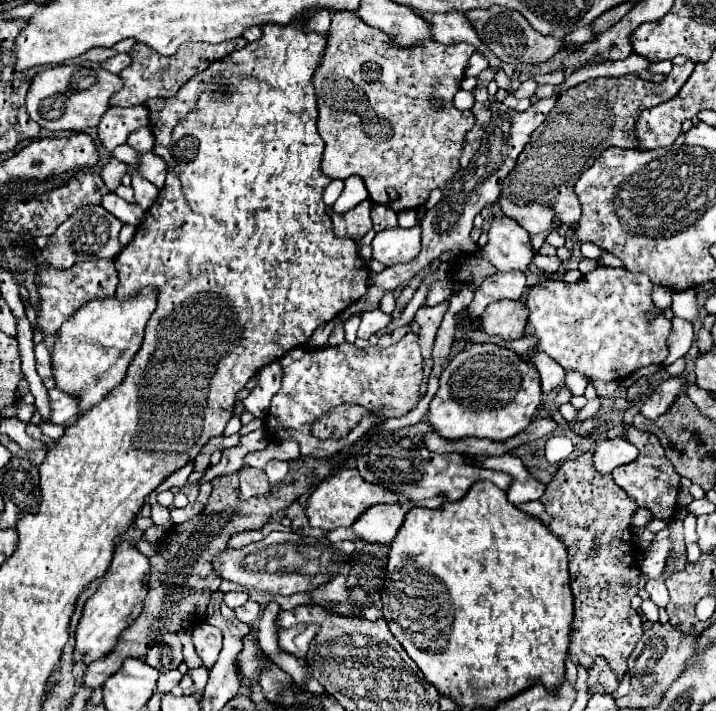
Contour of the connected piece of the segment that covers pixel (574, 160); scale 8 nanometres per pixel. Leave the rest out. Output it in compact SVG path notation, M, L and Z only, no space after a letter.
M687 61L685 65L673 65L673 71L663 83L643 81L637 75L623 77L597 77L585 81L577 87L567 89L557 105L551 109L543 125L531 135L531 141L523 149L513 167L511 175L503 181L501 195L515 197L515 203L543 203L555 211L555 217L561 223L573 225L581 217L581 203L575 197L573 185L579 175L591 167L595 157L607 147L635 147L635 123L643 109L655 107L663 101L673 99L683 83L693 73L695 63Z

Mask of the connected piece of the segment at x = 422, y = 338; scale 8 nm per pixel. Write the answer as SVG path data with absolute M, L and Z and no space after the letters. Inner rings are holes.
M450 299L435 305L434 307L421 307L415 314L414 320L421 326L419 333L419 344L424 359L425 381L421 384L421 395L427 391L427 383L434 364L432 350L438 328L448 310Z

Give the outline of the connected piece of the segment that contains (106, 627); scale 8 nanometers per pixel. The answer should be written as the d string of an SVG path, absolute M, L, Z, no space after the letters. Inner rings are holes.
M119 543L115 547L109 569L101 577L97 591L85 601L83 615L75 631L75 641L77 641L73 651L75 663L91 665L95 659L103 659L103 655L107 655L107 651L115 647L119 635L137 619L137 615L143 609L143 599L147 593L147 585L145 585L147 575L149 575L147 557L141 555L133 545Z

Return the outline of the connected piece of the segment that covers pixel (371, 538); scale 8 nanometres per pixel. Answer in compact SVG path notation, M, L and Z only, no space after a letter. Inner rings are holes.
M445 497L425 499L421 503L395 503L395 505L371 505L353 525L351 531L359 537L359 543L391 543L397 529L403 523L405 513L415 505L435 509L445 501Z

